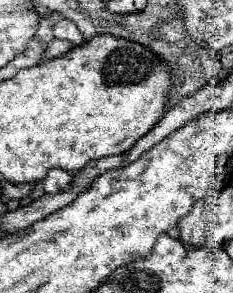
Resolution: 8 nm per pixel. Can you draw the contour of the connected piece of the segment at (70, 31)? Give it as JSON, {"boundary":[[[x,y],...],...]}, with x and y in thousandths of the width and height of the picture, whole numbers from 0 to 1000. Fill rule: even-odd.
{"boundary":[[[253,68],[236,89],[227,89],[227,116],[236,130],[279,130],[296,137],[305,150],[348,150],[356,143],[356,123],[339,116],[330,89],[305,75],[305,68]]]}

